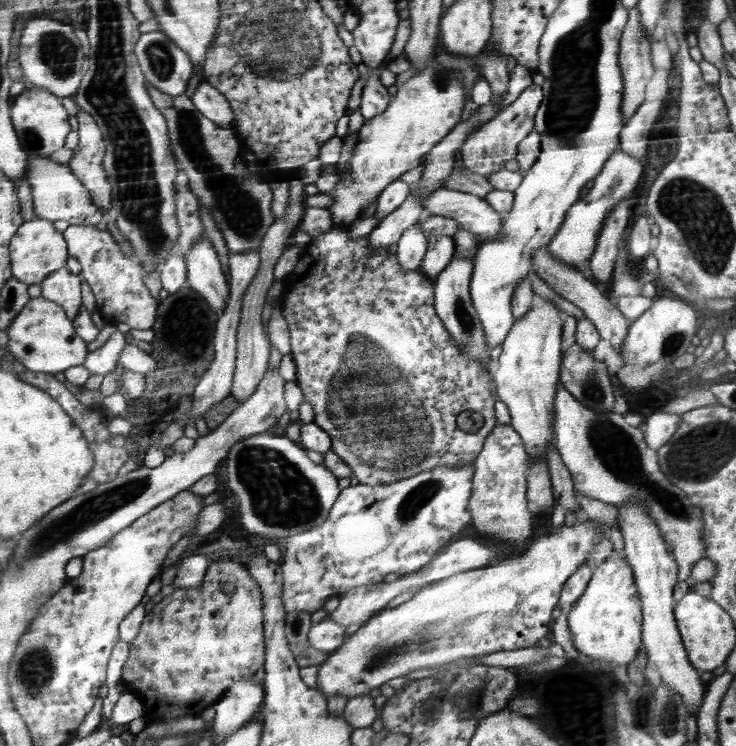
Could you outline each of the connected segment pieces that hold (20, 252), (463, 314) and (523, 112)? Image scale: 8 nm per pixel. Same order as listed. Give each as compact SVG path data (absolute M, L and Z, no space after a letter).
M37 217L26 221L18 231L11 245L13 251L13 273L15 277L28 284L43 284L57 270L64 269L69 257L68 243L53 222Z
M455 255L450 264L436 278L436 307L437 314L443 319L451 339L458 338L462 342L462 350L471 358L480 359L481 364L487 367L490 361L490 348L487 346L485 331L477 309L472 301L472 278L474 262L470 258L459 258Z
M532 84L524 89L512 104L503 108L478 130L472 132L461 146L464 168L470 172L487 176L504 168L504 163L512 160L518 154L519 142L535 130L537 110L543 99L543 90L540 85Z

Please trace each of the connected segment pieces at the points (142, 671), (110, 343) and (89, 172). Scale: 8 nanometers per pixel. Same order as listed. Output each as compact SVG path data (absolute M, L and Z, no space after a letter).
M219 555L210 564L205 577L196 588L175 589L175 591L165 596L160 602L156 603L151 611L148 610L142 621L137 637L129 644L129 655L122 667L122 688L131 690L144 701L143 718L148 720L146 724L168 722L180 716L198 716L207 706L214 706L218 703L216 696L222 692L228 692L235 682L251 678L253 674L265 666L265 635L264 635L264 593L260 583L252 577L249 569L239 562L234 556Z
M120 331L112 333L106 343L93 352L89 352L84 359L84 365L93 374L108 374L116 370L121 350L127 345L128 339Z
M77 112L79 143L73 148L73 155L67 165L74 176L89 190L92 202L105 213L111 213L113 205L112 186L105 171L104 135L93 115Z

